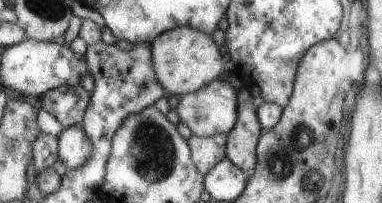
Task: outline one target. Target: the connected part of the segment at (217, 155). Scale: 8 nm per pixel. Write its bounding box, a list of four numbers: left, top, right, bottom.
[188,134,227,174]

